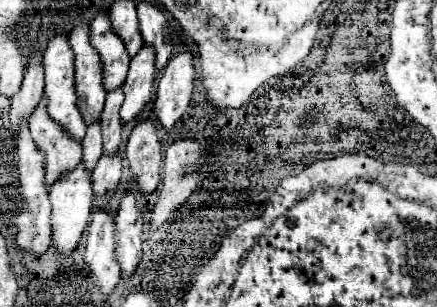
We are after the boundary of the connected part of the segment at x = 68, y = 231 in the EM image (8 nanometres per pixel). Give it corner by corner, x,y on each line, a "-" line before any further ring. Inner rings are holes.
79,163
75,169
71,169
71,173
67,173
67,177
59,177
59,181
55,181
55,185
49,189
49,197
51,197
51,205
53,205
51,225
53,225
55,245
63,255
67,255
79,243
81,233
83,233
85,225
89,223
89,217
93,211
91,173
87,173
87,169
83,169
83,163

